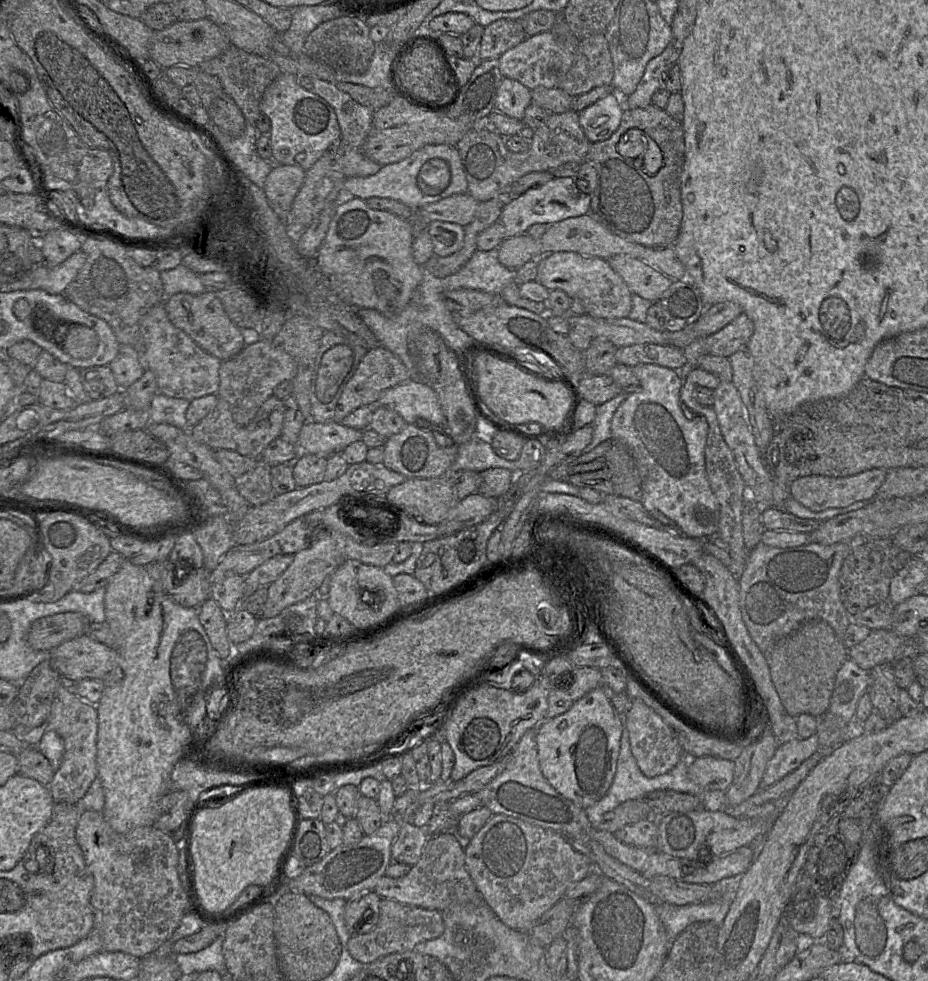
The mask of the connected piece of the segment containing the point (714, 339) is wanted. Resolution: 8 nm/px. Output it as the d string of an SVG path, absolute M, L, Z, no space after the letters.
M742 313L725 327L706 338L707 352L729 358L739 349L746 347L753 332L753 322Z

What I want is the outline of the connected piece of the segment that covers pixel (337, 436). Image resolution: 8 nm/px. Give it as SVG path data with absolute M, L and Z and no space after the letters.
M308 421L300 430L297 445L302 453L327 458L333 453L342 452L351 443L362 440L362 431L334 421Z

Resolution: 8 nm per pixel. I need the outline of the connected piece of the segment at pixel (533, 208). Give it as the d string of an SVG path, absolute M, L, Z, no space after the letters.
M557 177L544 185L530 188L518 196L512 196L504 205L499 221L505 229L505 238L527 234L534 224L553 224L567 218L589 214L591 195L579 192L575 178Z

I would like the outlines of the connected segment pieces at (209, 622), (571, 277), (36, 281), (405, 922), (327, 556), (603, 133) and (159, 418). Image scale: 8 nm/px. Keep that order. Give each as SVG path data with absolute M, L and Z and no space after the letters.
M212 598L198 607L198 618L219 657L225 661L230 656L230 641L227 637L227 614Z
M554 252L538 259L536 281L548 290L560 289L571 299L579 299L585 307L586 314L592 317L625 318L631 311L633 294L608 260L577 252Z
M80 250L55 267L44 264L36 266L21 279L7 284L2 292L40 289L49 294L62 294L75 279L86 261L86 255Z
M381 898L379 908L376 926L368 933L351 935L347 943L350 955L363 964L388 954L412 951L418 943L435 939L444 931L441 911L402 904L387 898Z
M319 529L312 538L310 547L294 554L289 567L268 586L268 598L265 603L263 618L272 618L285 608L304 601L318 590L325 577L331 575L347 560L358 560L364 564L383 568L392 562L399 543L378 543L375 546L362 545L351 537L332 530Z
M611 92L578 112L579 123L591 143L603 141L619 127L623 111L622 97Z
M156 393L149 407L150 423L168 424L181 430L189 430L186 411L190 402Z

